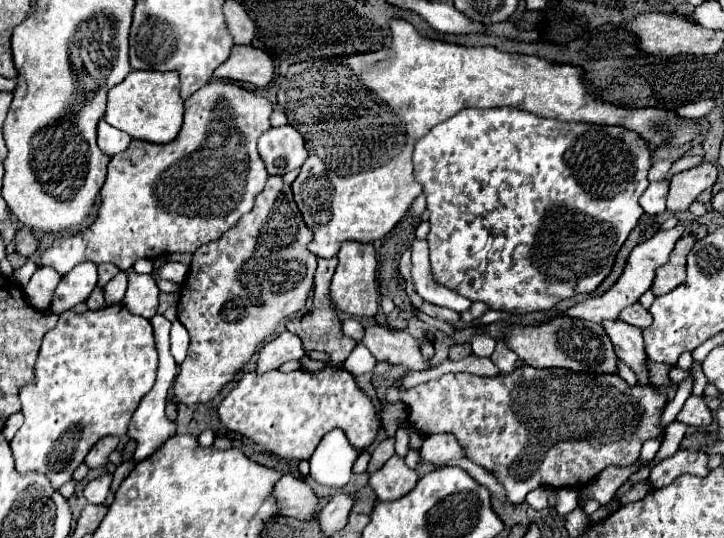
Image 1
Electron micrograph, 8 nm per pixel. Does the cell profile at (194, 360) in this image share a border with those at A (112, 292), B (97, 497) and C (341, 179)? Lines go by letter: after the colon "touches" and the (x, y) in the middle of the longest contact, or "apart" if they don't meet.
A: apart
B: apart
C: touches (305, 223)

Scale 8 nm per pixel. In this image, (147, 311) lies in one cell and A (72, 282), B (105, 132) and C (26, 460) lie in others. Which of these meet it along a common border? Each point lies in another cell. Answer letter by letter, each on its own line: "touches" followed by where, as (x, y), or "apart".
A: apart
B: apart
C: touches (132, 313)

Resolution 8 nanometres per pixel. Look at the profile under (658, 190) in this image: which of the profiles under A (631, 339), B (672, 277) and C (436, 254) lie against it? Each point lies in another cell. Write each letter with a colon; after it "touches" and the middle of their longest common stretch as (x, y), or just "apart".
A: apart
B: apart
C: touches (640, 197)

